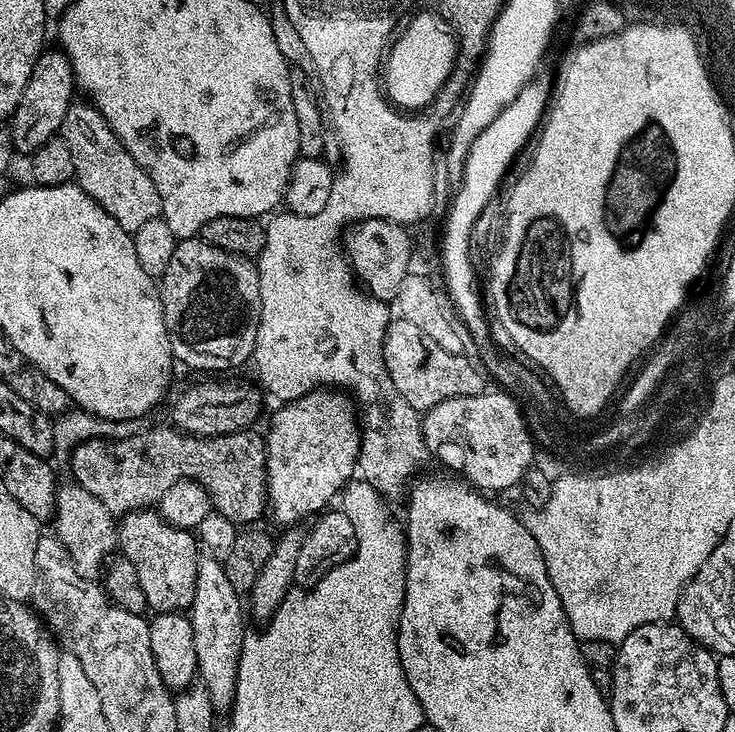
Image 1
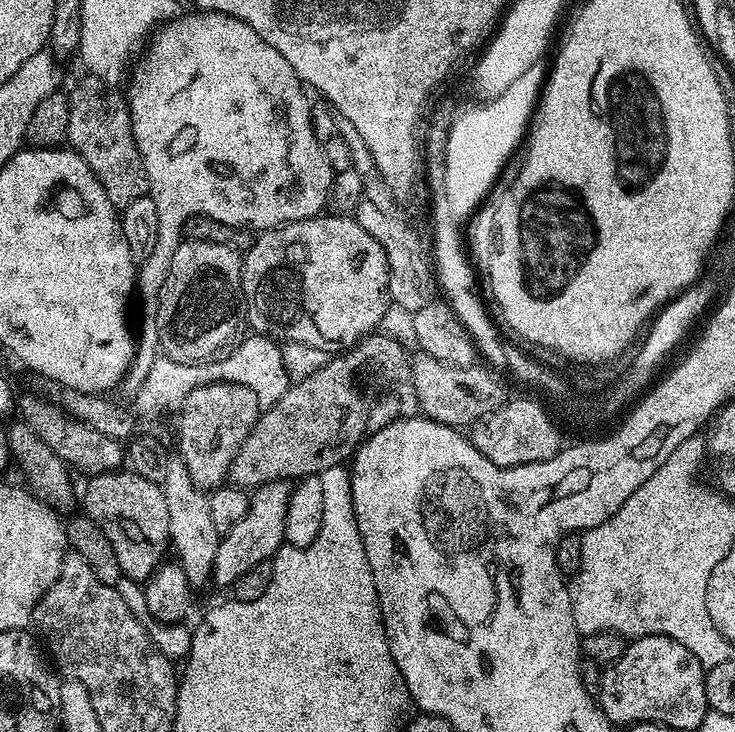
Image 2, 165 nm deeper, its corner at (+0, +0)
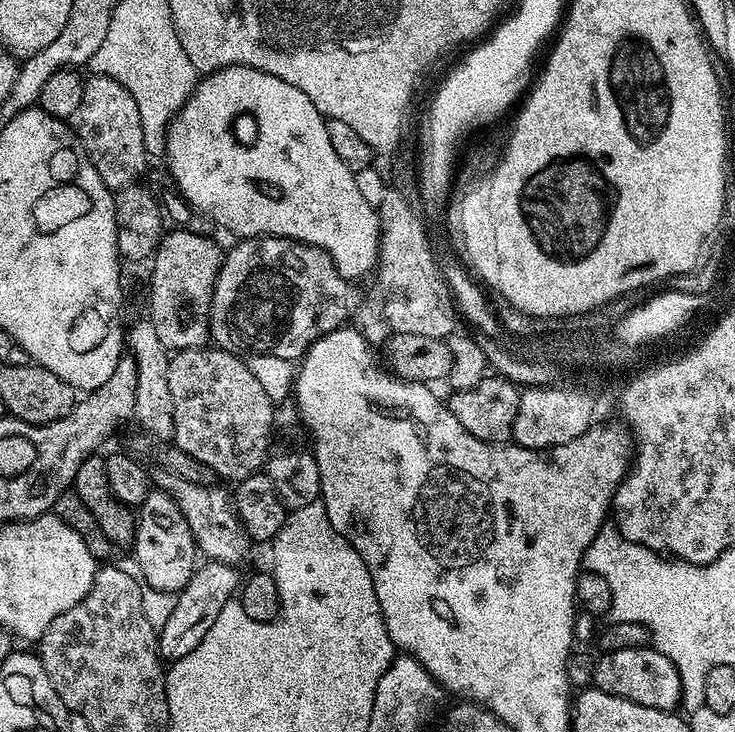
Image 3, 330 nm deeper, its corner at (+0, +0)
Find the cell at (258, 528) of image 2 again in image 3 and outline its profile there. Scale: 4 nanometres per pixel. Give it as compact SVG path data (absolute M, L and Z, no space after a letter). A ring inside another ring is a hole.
M208 560L197 567L188 585L175 597L172 610L164 617L164 624L158 628L161 661L186 658L186 654L190 654L190 650L194 650L198 642L206 638L206 630L210 630L210 626L214 626L214 618L222 614L222 606L237 595L242 576L236 572L233 565L214 560Z

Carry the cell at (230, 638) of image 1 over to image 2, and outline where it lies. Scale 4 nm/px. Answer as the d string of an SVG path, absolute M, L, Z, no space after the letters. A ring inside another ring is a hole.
M179 458L169 459L162 487L166 494L166 506L170 510L171 551L174 556L176 552L175 559L182 570L186 570L186 578L193 589L200 590L204 583L207 585L211 581L214 554L218 554L222 535L210 515L209 493L192 481L184 461Z

